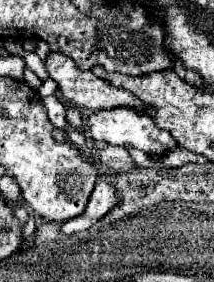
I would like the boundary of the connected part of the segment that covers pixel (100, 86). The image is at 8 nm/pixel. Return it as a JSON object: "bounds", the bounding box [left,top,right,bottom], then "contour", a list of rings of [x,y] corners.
{"bounds":[45,52,147,112],"contour":[[[51,52],[47,62],[45,62],[45,68],[49,72],[49,76],[59,84],[59,90],[61,90],[61,96],[75,104],[75,106],[81,106],[81,108],[89,108],[89,110],[113,110],[117,106],[129,106],[129,108],[135,108],[137,112],[143,112],[147,106],[143,102],[139,102],[137,96],[133,96],[131,92],[123,90],[123,88],[117,88],[113,86],[111,82],[107,80],[101,80],[97,78],[93,72],[85,72],[81,70],[71,58],[67,58],[65,54],[59,54],[59,52]]]}

